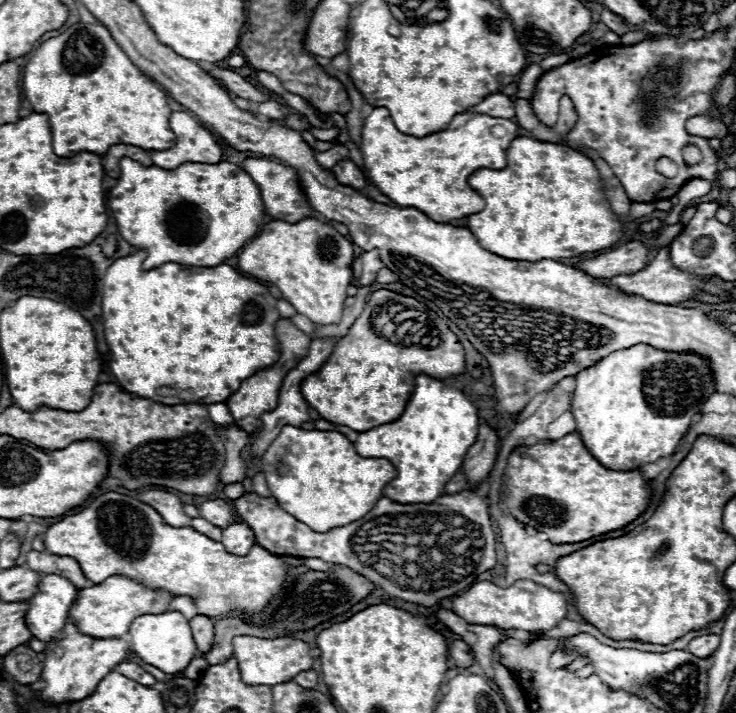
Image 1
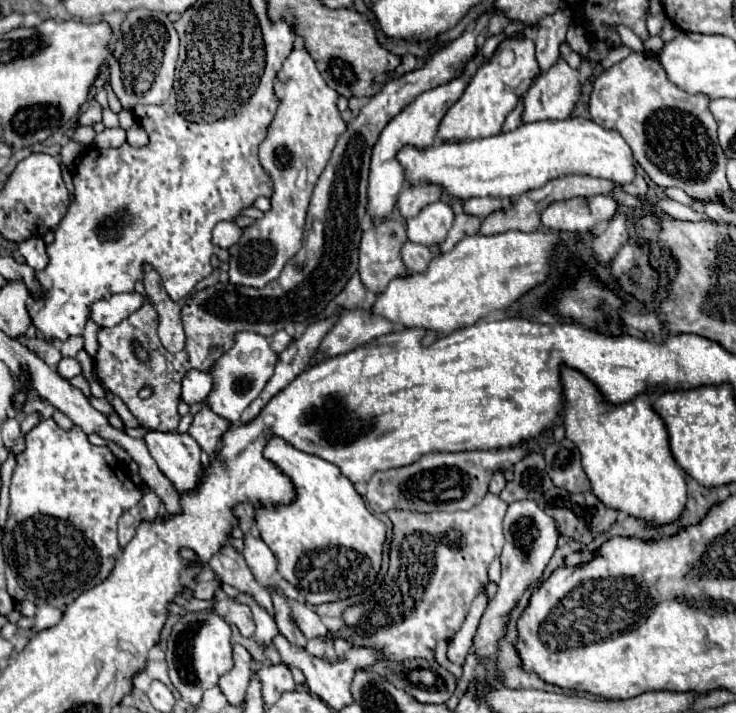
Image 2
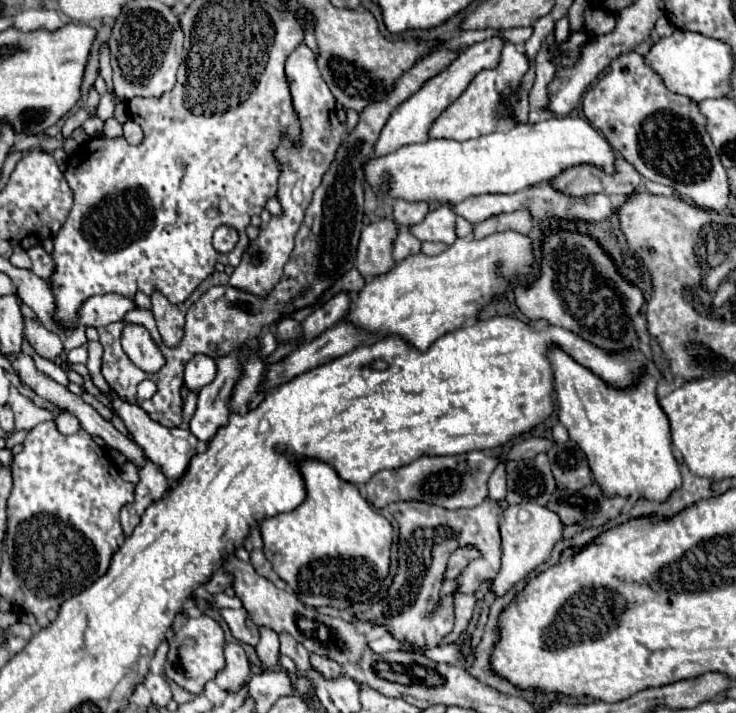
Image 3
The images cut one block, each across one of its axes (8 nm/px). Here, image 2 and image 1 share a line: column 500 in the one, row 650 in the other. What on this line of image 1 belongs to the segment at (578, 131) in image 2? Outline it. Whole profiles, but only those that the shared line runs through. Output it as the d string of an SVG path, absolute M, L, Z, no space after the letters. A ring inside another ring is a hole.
M162 612L162 614L138 616L128 630L128 638L130 638L130 648L136 652L136 656L142 662L146 662L146 664L150 664L166 674L182 672L190 664L190 660L200 654L196 644L194 644L188 620L180 612Z

